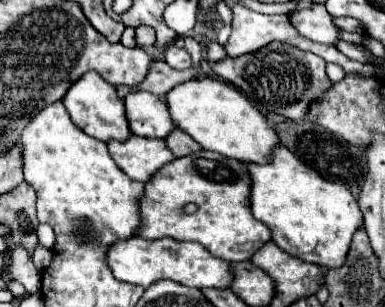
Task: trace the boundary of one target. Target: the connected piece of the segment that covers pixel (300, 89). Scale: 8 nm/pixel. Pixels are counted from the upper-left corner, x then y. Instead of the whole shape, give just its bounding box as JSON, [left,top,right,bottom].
[212,43,332,121]

